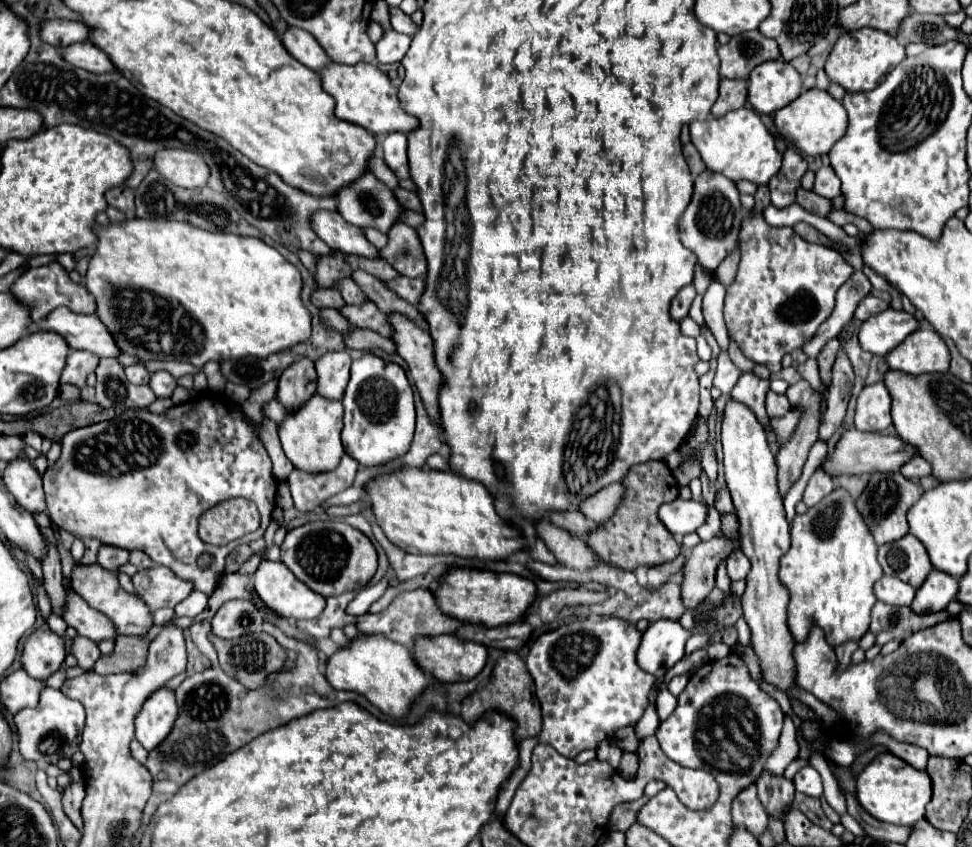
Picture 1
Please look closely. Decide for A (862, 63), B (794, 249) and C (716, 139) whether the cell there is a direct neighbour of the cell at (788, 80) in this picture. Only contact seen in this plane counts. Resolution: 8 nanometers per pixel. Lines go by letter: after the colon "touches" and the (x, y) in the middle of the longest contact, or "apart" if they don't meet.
A: apart
B: apart
C: touches (753, 109)

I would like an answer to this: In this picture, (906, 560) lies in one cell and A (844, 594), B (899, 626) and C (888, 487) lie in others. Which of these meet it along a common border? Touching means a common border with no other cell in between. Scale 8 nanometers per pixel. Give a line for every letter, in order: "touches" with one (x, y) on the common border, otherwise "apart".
A: touches (878, 561)
B: apart
C: touches (894, 540)

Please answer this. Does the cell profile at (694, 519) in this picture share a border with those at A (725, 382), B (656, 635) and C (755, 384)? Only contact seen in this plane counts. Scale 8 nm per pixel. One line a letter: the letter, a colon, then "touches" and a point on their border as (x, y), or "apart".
A: apart
B: apart
C: apart

